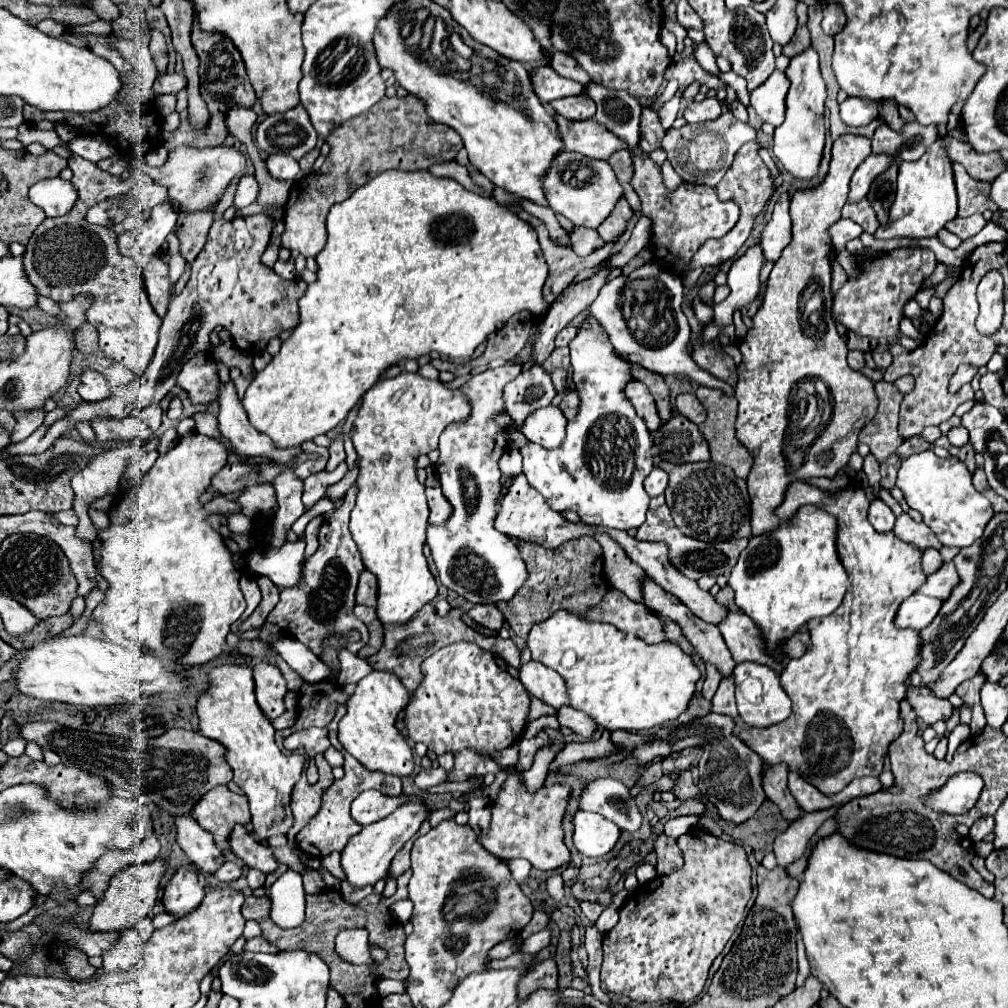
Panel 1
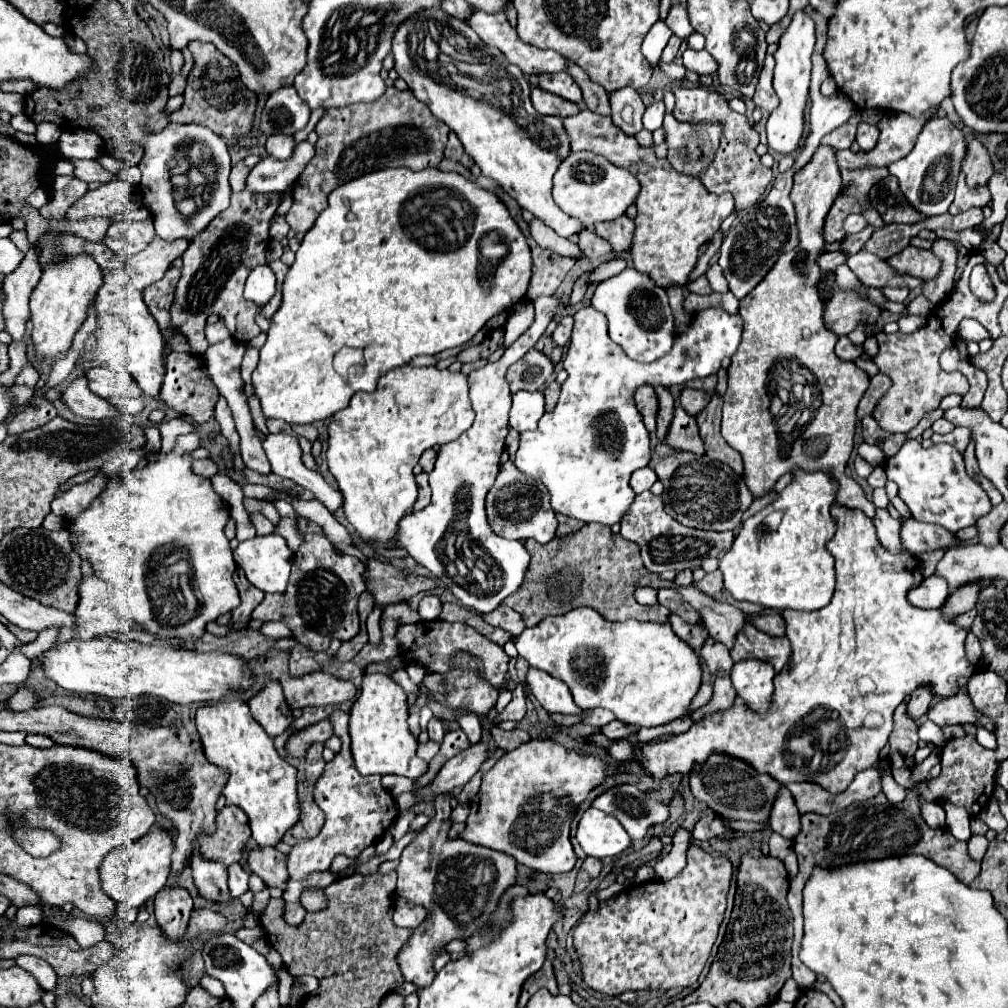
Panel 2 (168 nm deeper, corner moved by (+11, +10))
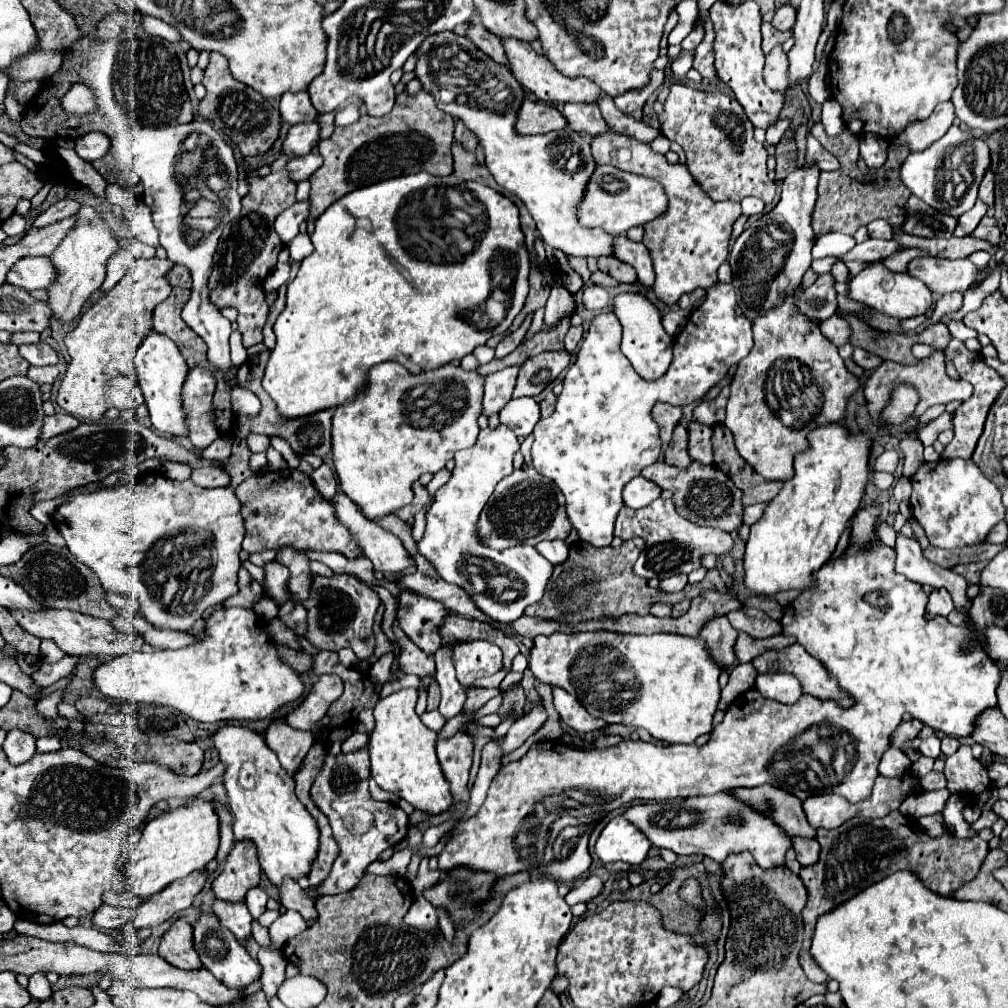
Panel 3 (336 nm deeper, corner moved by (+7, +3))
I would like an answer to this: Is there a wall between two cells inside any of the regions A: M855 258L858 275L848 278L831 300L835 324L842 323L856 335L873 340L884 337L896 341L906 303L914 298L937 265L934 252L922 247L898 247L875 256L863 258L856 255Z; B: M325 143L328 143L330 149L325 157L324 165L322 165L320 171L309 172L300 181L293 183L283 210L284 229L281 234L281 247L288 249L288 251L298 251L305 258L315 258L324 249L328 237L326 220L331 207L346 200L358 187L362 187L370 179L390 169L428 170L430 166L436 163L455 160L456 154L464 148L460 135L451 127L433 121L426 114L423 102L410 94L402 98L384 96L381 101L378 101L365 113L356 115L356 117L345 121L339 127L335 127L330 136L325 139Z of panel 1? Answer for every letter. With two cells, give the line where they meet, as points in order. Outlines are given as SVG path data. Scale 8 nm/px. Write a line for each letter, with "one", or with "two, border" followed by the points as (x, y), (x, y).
A: one
B: one

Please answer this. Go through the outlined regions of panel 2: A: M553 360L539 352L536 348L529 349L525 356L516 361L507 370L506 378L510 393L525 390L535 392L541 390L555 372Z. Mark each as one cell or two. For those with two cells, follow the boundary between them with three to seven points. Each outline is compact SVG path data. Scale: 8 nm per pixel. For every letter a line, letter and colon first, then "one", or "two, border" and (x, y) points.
A: one

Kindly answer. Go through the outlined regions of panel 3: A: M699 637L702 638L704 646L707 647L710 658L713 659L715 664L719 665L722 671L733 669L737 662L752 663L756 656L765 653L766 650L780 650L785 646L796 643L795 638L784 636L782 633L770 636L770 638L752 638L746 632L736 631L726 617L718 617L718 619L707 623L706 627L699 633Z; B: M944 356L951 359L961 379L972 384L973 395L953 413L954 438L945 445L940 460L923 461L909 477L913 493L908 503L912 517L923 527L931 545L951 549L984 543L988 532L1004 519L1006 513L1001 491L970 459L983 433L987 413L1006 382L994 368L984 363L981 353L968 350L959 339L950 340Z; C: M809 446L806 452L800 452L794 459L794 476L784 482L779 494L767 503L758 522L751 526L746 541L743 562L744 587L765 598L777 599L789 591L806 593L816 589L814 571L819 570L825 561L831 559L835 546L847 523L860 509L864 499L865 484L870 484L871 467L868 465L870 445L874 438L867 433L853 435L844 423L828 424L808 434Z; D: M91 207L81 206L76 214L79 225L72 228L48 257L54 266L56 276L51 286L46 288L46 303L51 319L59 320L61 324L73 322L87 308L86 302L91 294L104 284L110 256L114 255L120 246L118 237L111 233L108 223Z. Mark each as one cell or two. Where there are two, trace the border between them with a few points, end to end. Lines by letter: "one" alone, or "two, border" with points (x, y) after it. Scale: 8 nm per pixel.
A: two, border (737, 631), (733, 645), (733, 653), (737, 661)
B: two, border (940, 459), (950, 457), (969, 459)
C: one
D: one

